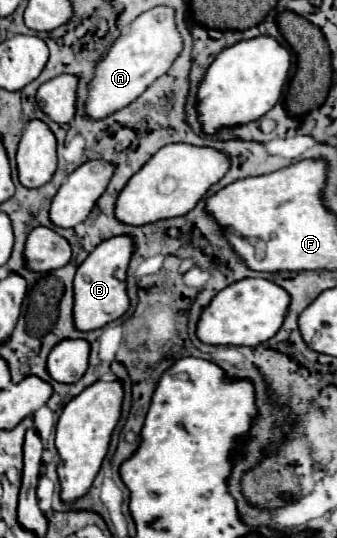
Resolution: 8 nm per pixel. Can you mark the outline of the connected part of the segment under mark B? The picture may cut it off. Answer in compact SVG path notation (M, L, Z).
M116 236L96 246L88 258L78 266L74 276L74 328L80 332L102 328L118 320L128 310L126 294L126 270L132 258L132 240L128 236Z

